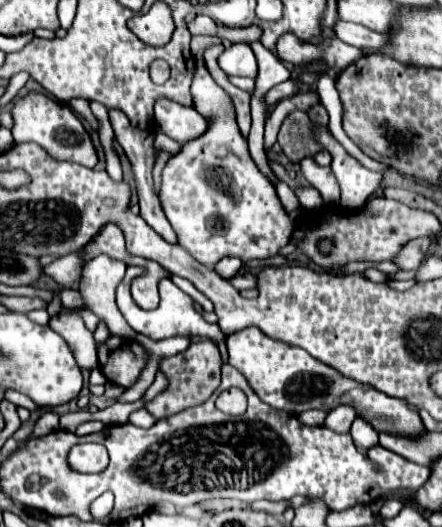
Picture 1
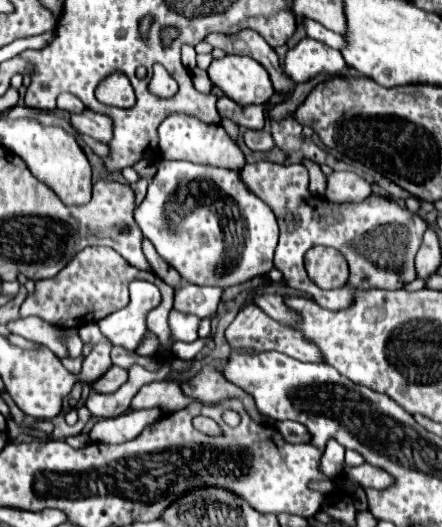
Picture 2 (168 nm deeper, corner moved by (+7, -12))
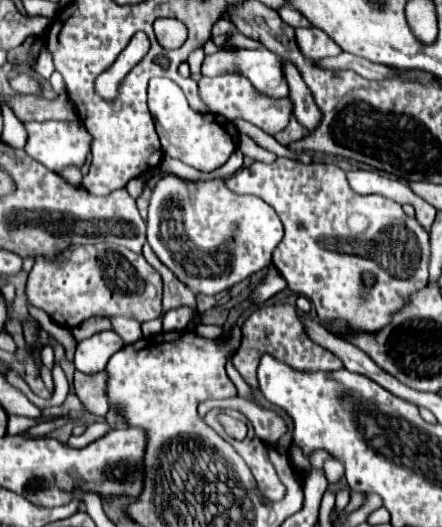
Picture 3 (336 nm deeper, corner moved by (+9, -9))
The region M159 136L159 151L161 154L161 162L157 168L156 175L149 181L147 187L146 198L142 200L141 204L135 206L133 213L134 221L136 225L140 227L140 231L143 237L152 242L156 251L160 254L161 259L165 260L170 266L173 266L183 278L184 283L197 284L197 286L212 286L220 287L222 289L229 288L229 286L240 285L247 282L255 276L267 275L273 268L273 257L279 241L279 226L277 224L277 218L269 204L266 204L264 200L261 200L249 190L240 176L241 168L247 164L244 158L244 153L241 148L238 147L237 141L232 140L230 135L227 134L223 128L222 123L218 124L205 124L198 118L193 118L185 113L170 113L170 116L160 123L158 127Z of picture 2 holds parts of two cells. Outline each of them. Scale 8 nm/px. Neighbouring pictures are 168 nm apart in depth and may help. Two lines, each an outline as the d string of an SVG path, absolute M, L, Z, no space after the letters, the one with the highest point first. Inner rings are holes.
M170 113L158 127L159 151L163 160L187 161L228 168L237 172L247 164L244 153L223 128L222 123L205 124L185 113Z
M162 159L159 164L156 175L149 181L146 198L142 200L139 206L135 206L133 217L136 225L140 227L143 237L146 237L147 240L152 242L156 251L160 254L161 259L165 260L165 263L173 266L173 268L180 273L184 283L225 289L229 288L229 286L240 285L241 283L245 284L245 282L255 278L255 276L260 277L261 275L267 275L271 268L273 268L273 257L279 241L277 218L272 207L266 204L264 200L258 198L258 196L256 196L252 190L249 190L248 186L243 183L240 172L208 164L194 164L193 162L187 161L170 161Z

